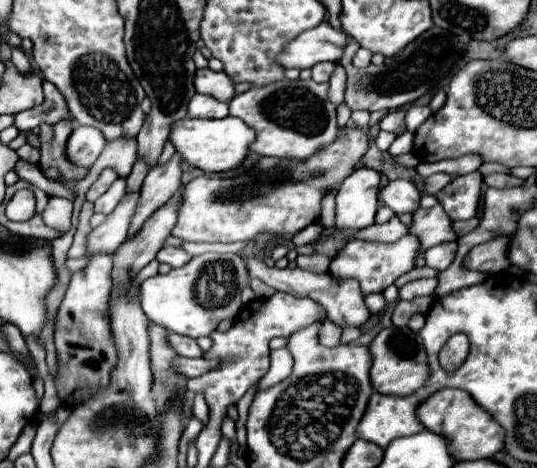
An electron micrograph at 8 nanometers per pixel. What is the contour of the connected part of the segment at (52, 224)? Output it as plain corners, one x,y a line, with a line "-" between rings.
49,198
49,204
43,212
43,220
49,228
55,228
65,234
71,228
71,212
73,212
73,204
69,200

